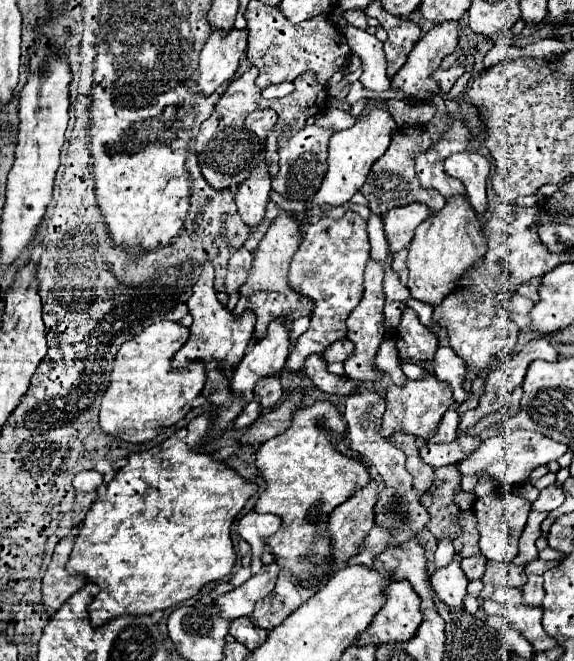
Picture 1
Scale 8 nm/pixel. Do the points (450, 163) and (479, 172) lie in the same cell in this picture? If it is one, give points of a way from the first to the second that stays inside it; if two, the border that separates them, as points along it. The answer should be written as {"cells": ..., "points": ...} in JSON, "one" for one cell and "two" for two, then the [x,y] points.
{"cells":"one","points":[[479,178]]}

